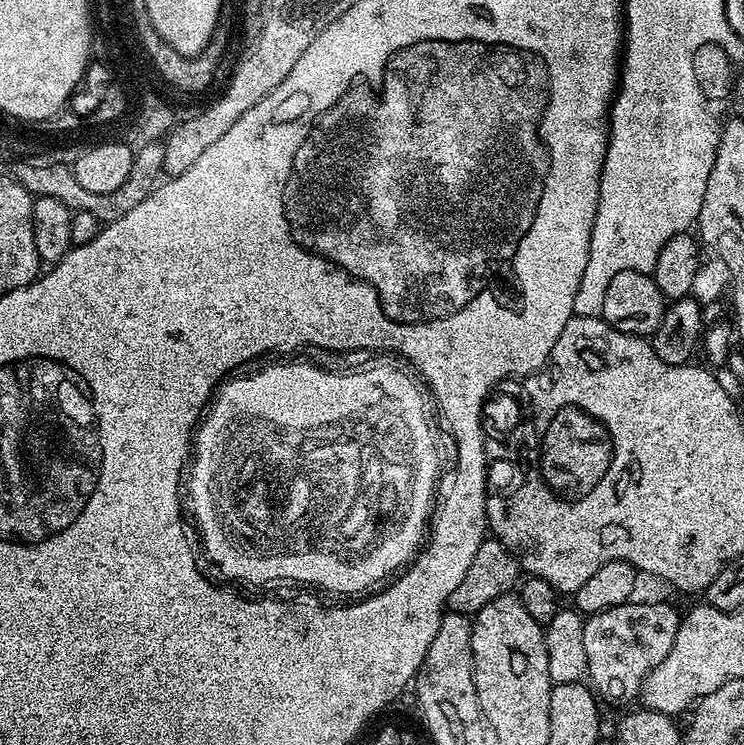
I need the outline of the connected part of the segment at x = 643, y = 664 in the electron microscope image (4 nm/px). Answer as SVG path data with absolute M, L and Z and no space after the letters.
M636 603L614 606L585 619L582 647L586 650L588 663L586 676L601 701L609 700L612 704L635 701L650 670L654 670L654 666L658 666L674 646L681 613L676 613L668 604Z

